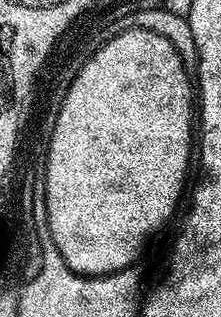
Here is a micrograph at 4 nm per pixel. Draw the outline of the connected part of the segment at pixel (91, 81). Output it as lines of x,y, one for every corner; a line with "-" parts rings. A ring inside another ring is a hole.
132,28
110,38
88,61
77,71
72,86
64,102
61,103
53,125
52,136
48,140
46,168
42,176
45,179
46,212
48,212
48,230
62,259
72,268
72,272
89,277
103,277
127,269
132,261
144,249
144,244
167,223
172,212
180,205
180,196
184,193
184,180
188,177
188,156
194,153
194,85
188,82
189,70
184,68
178,51
170,47
170,39
154,35
154,31
143,28

